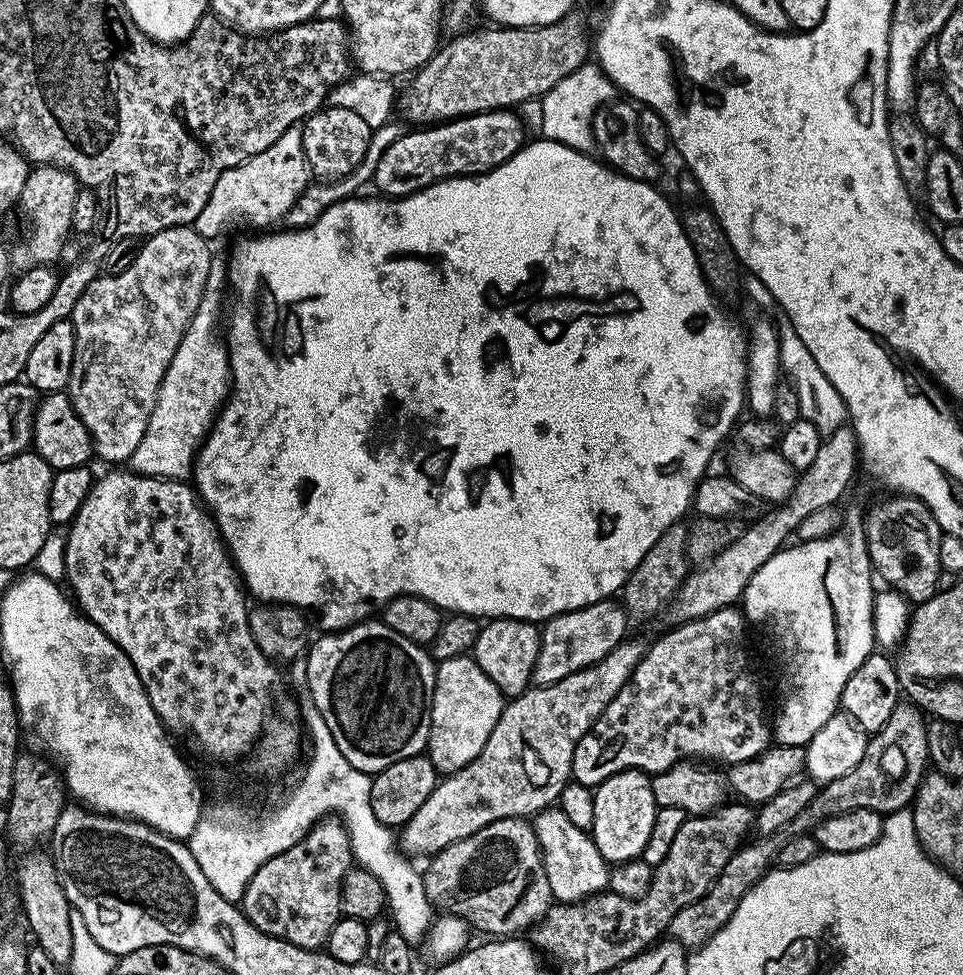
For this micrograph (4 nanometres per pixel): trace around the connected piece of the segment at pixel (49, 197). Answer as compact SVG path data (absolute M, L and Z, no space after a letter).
M42 164L31 169L22 187L18 203L24 211L24 220L28 225L16 245L12 244L11 267L17 273L28 271L37 266L55 265L55 260L64 252L64 243L72 232L72 215L76 195L81 192L81 185L67 168L57 168L54 164Z

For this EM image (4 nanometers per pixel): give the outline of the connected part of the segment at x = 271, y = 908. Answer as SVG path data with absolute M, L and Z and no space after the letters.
M336 818L319 820L297 844L290 846L290 850L270 858L254 874L254 878L250 878L242 901L244 916L256 929L266 933L267 936L285 940L299 948L323 949L328 943L334 926L342 919L340 887L344 875L353 866L352 843L343 823Z

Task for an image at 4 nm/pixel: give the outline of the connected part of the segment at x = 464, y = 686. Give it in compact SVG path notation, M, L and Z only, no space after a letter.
M471 655L446 658L436 664L426 755L437 773L462 770L482 754L482 746L486 746L490 730L498 726L505 703L506 697L500 693L498 686L494 686L494 682L490 682L490 678L486 678L482 666L478 666Z

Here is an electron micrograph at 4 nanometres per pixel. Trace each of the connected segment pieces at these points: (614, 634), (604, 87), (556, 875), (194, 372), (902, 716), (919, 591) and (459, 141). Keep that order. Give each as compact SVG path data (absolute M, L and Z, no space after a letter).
M612 598L599 600L573 612L558 614L543 625L540 633L540 649L532 675L533 681L540 686L562 682L562 678L586 666L594 666L594 662L606 658L606 654L610 654L619 644L624 643L629 635L628 623L628 613Z
M586 62L574 70L574 74L566 74L566 78L562 78L562 82L558 82L558 86L551 88L539 101L543 139L557 140L579 152L591 153L594 148L592 116L597 108L609 103L613 96L614 85L599 63Z
M549 806L537 812L531 821L544 853L544 869L550 878L553 901L561 904L583 902L608 887L610 865L602 858L596 843L585 829L574 826L558 806Z
M213 259L210 266L210 278L204 287L202 302L174 352L174 358L162 378L162 386L158 390L158 398L154 410L150 414L150 422L146 422L146 434L142 434L142 442L138 442L138 450L134 450L130 461L131 471L139 476L153 476L159 480L187 481L193 475L196 456L204 439L216 423L220 409L224 407L230 396L230 369L228 367L228 345L222 335L222 308L220 303L226 300L226 264L223 259Z
M911 702L896 705L894 714L886 718L886 726L869 739L862 762L842 778L831 780L817 791L815 798L794 818L793 833L811 833L823 820L841 816L854 810L870 810L887 814L908 808L916 799L916 790L929 767L926 730L928 725L919 708Z
M892 494L880 500L862 520L864 537L868 539L868 557L873 573L885 580L889 589L900 593L913 605L926 602L938 591L941 572L938 546L942 535L940 523L917 496Z
M512 110L476 112L435 126L405 131L404 136L378 158L375 191L388 198L399 198L440 180L450 180L454 176L478 176L504 164L526 143L524 124L516 114Z

